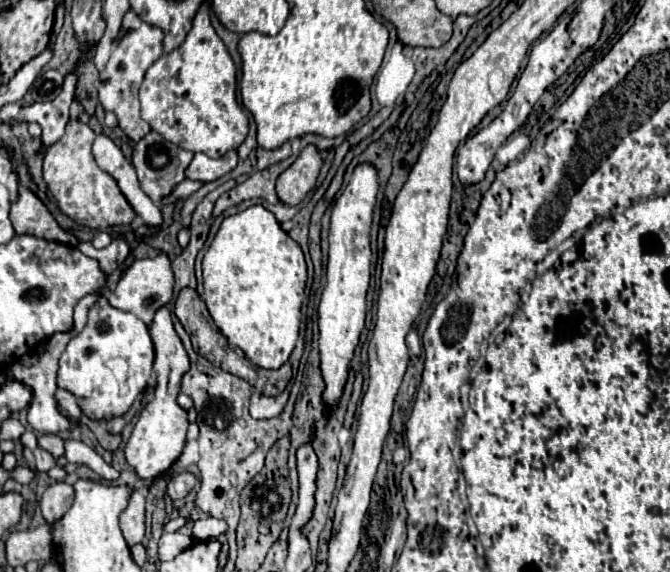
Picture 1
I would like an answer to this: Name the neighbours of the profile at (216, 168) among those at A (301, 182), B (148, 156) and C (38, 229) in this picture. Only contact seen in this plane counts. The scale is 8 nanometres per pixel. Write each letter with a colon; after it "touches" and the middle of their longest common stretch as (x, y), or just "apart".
A: apart
B: touches (188, 165)
C: apart

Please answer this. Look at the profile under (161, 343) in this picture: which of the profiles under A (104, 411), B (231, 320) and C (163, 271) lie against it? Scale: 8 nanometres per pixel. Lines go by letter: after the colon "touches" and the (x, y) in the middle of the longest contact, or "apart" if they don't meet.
A: touches (153, 349)
B: apart
C: touches (155, 314)

